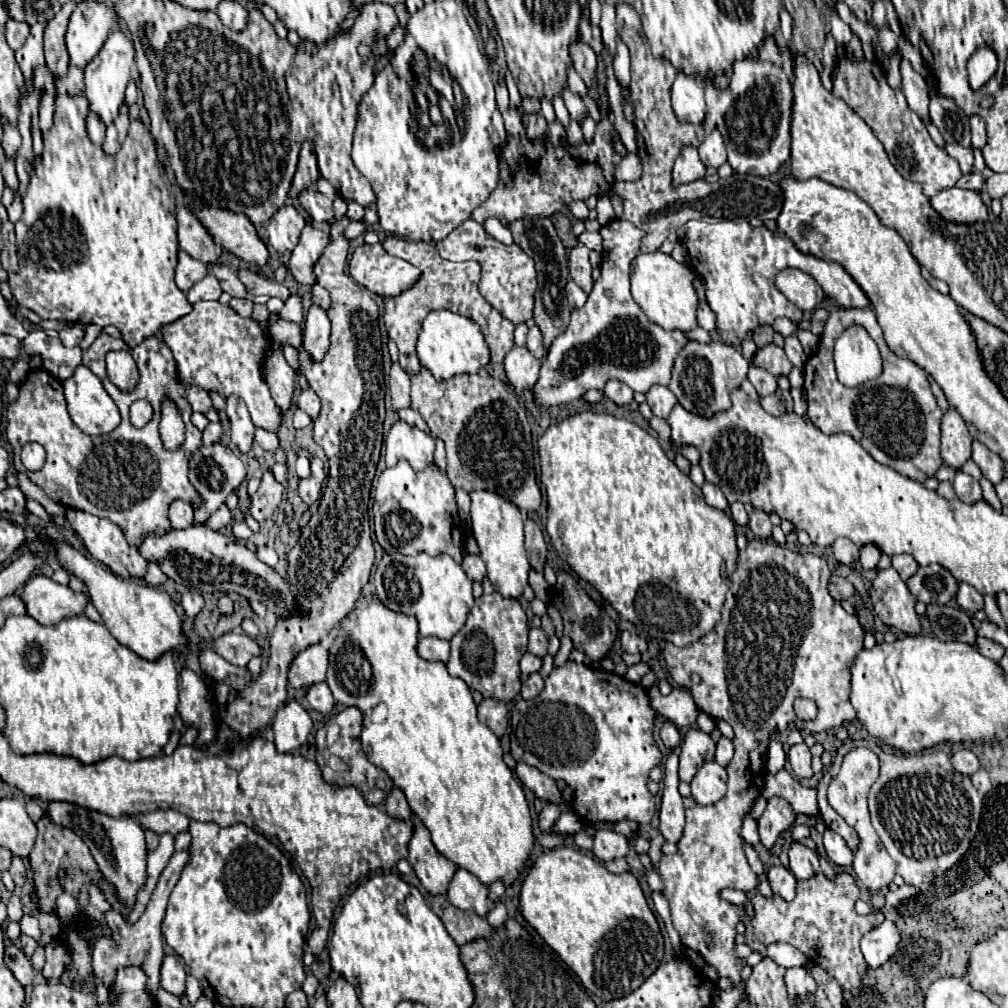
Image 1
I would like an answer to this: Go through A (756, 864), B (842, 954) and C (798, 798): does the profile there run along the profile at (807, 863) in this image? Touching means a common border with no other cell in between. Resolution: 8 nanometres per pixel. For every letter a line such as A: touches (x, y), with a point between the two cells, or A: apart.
A: apart
B: touches (809, 878)
C: apart

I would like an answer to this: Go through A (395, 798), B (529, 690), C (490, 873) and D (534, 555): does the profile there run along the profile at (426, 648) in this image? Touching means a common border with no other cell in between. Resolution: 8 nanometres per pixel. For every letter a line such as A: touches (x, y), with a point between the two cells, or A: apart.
A: apart
B: apart
C: touches (423, 657)
D: apart

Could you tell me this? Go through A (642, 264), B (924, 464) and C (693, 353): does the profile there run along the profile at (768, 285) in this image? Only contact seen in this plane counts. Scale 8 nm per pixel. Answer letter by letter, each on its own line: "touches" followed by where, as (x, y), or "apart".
A: touches (691, 268)
B: touches (850, 307)
C: touches (728, 344)

